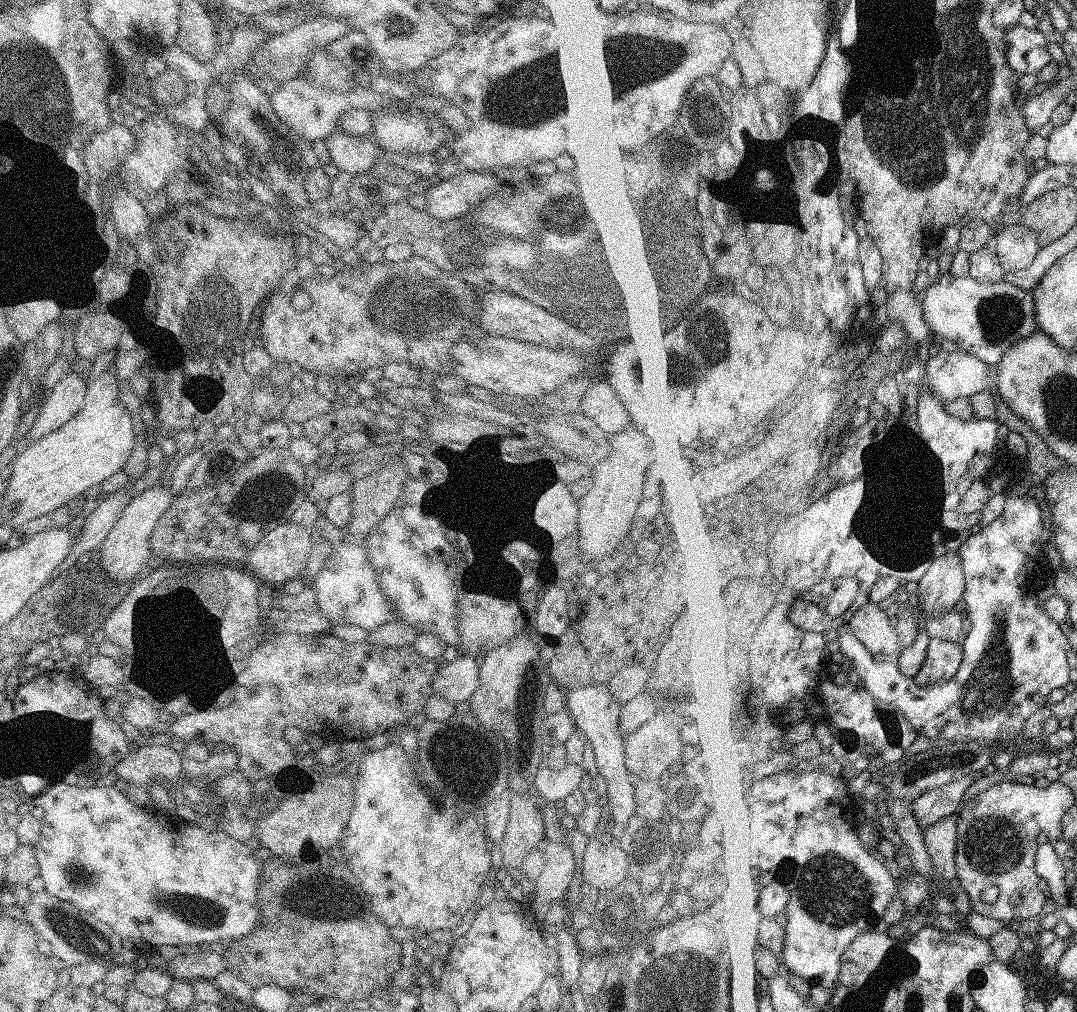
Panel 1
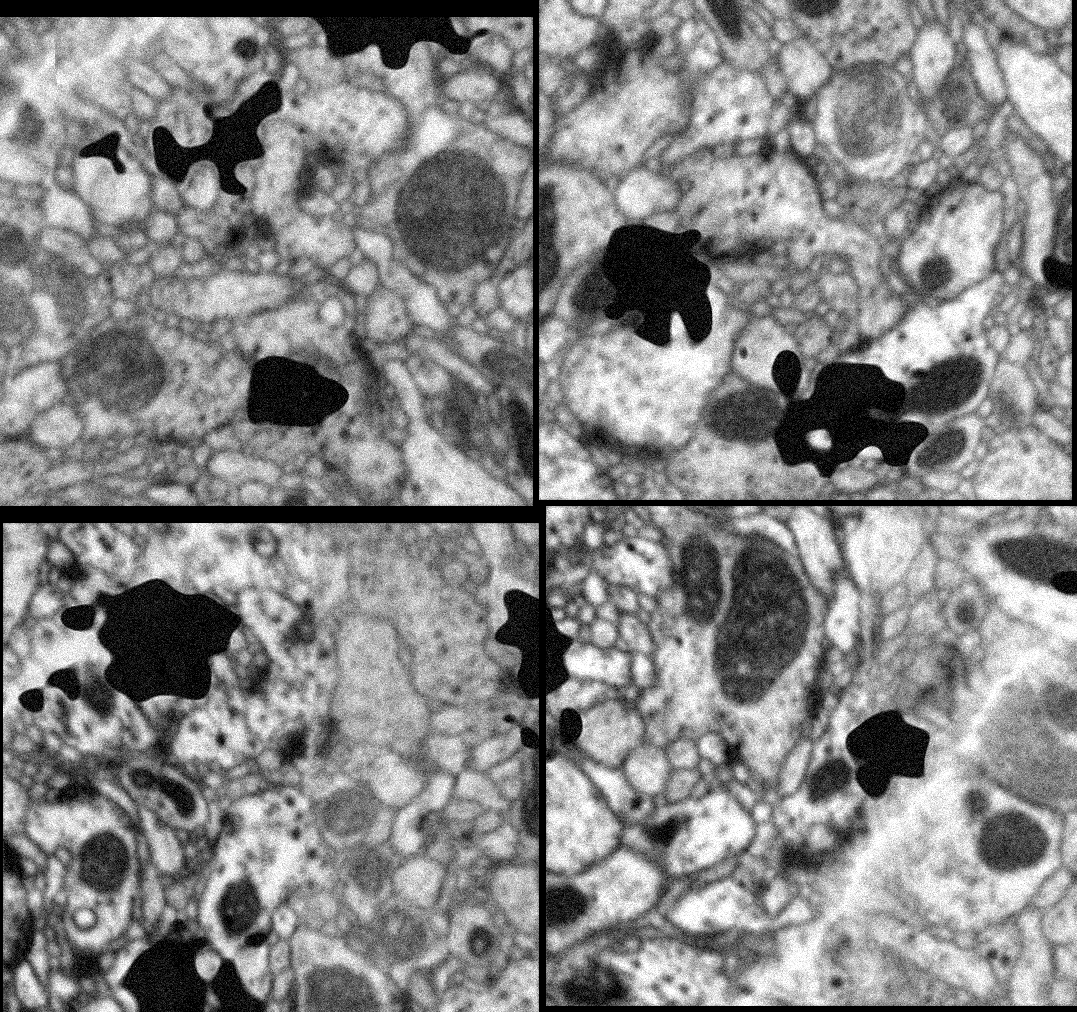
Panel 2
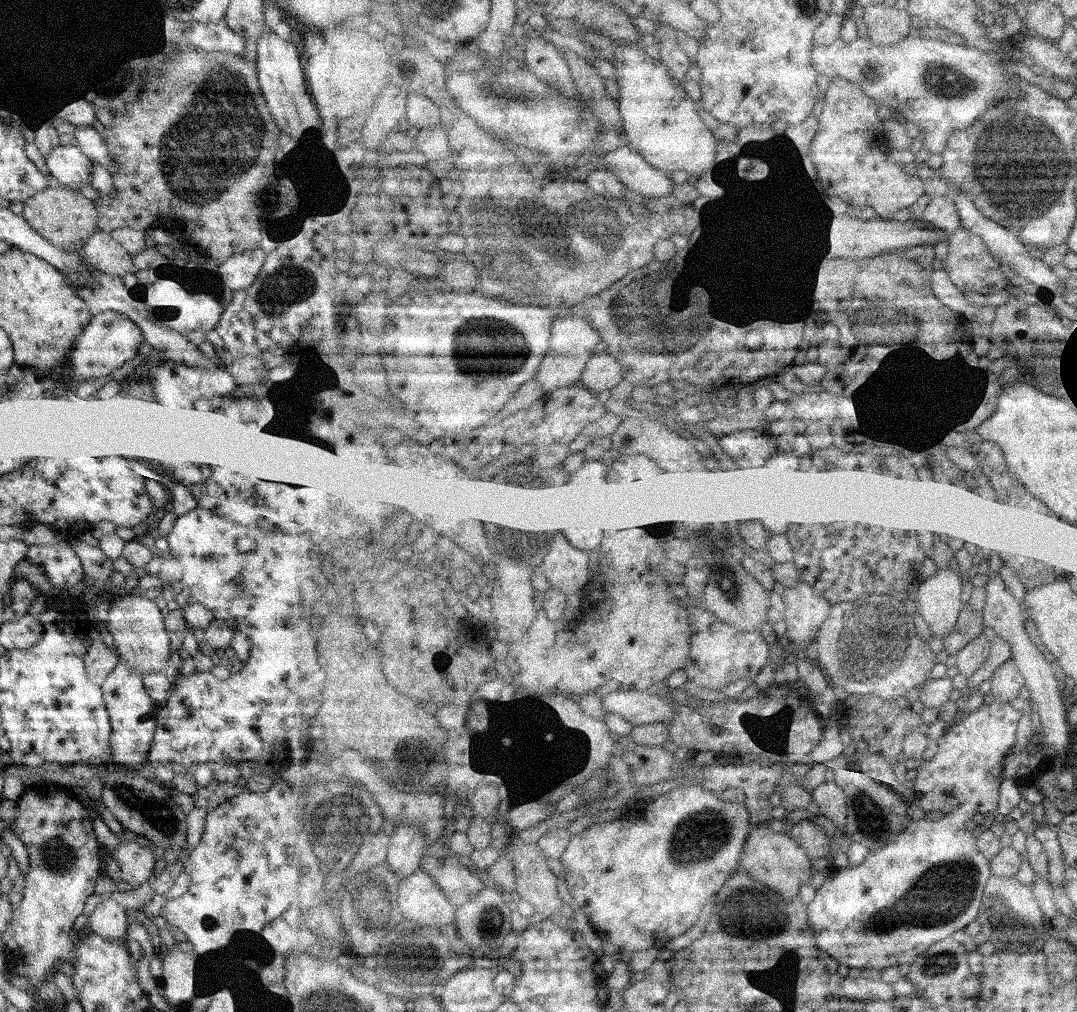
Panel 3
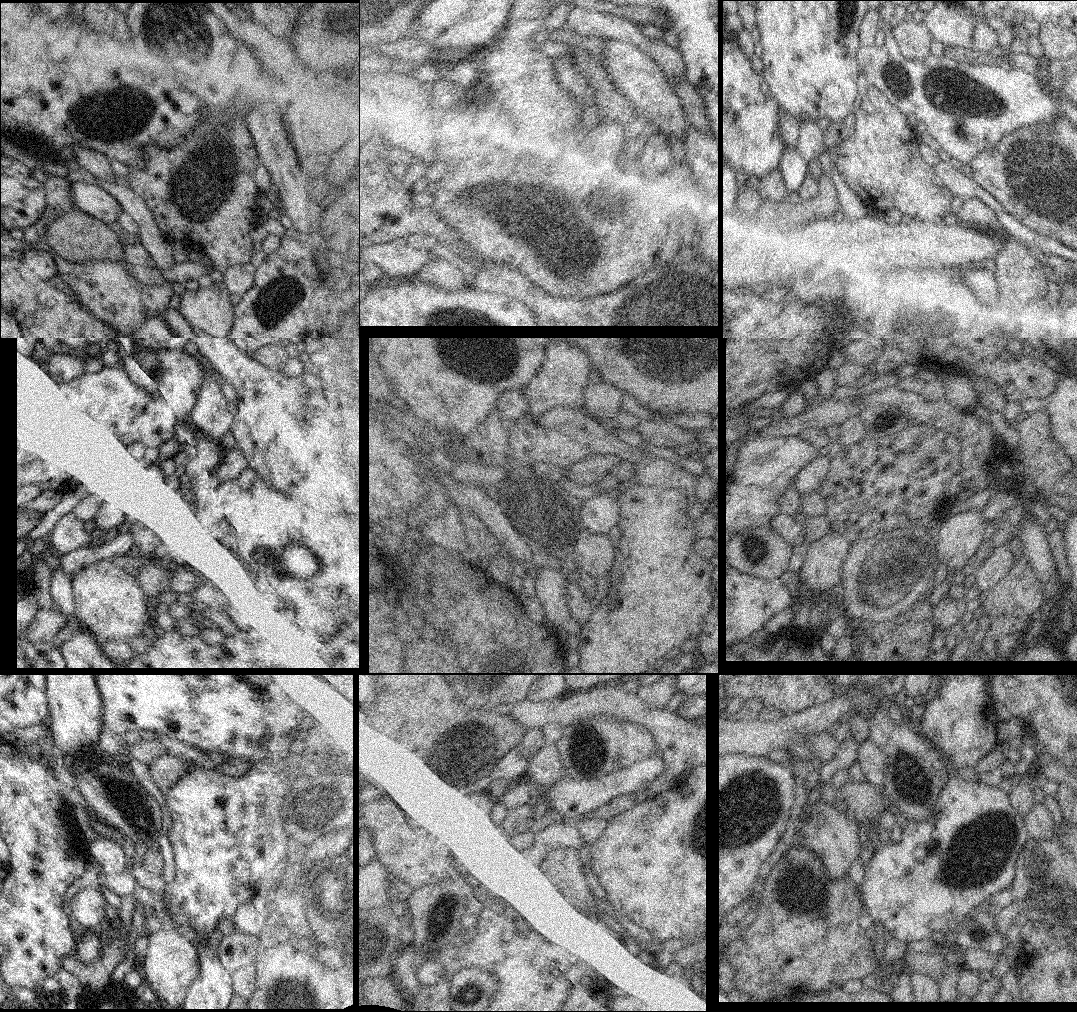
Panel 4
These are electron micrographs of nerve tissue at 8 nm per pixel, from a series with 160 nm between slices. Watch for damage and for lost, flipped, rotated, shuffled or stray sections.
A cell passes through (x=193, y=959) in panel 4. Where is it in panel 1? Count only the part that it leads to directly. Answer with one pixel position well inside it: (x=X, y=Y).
(x=867, y=961)

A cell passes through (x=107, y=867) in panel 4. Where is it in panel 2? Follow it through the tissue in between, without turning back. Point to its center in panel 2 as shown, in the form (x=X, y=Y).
(x=166, y=852)

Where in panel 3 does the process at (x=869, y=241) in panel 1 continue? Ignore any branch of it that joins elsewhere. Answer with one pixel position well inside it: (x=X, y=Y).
(x=239, y=270)

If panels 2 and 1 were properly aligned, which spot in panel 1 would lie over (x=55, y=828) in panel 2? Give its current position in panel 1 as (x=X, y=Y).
(x=1040, y=815)

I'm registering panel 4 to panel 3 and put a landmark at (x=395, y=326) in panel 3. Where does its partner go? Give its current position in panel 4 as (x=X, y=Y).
(x=368, y=309)

